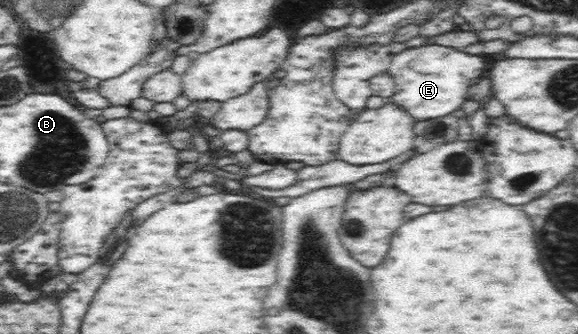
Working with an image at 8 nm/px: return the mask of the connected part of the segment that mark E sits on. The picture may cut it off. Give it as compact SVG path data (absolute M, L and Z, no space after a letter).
M438 44L408 48L396 55L387 72L396 85L390 104L405 111L413 121L446 117L461 110L472 81L481 77L486 61L479 56Z

